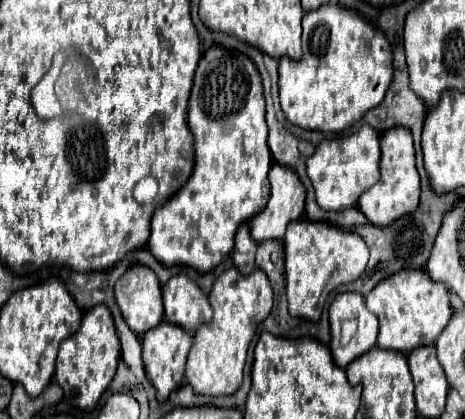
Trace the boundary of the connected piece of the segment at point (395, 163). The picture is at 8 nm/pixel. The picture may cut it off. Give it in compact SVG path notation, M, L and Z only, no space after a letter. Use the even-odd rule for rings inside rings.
M388 129L382 139L382 177L376 185L366 189L358 201L358 209L366 215L366 219L372 225L392 225L398 217L404 217L406 213L412 213L418 207L420 199L420 177L416 169L416 151L414 141L410 137L410 129Z

